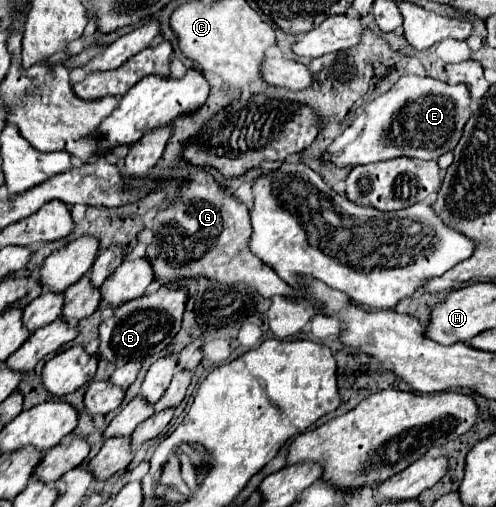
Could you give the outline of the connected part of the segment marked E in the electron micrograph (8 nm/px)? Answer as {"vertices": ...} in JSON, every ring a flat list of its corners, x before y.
{"vertices":[[402,76,394,88,364,108,364,112,338,136,338,140,328,146,322,160,338,168,372,164,398,156,438,160,438,156,456,148,462,128,472,114,470,104,468,88,462,84,452,86,428,76]]}

